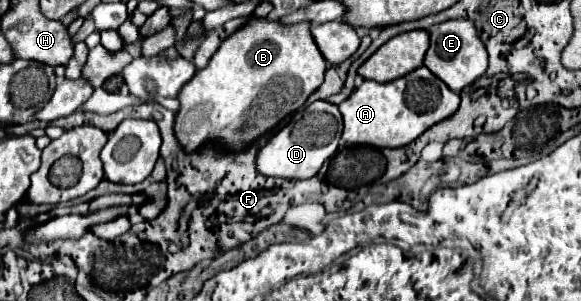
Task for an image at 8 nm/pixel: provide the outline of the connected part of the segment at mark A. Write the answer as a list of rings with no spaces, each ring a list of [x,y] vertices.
[[[425,66],[389,84],[365,80],[345,102],[339,104],[343,114],[343,140],[347,144],[369,144],[375,148],[401,148],[419,138],[433,124],[453,116],[459,108],[459,94],[449,90]]]

